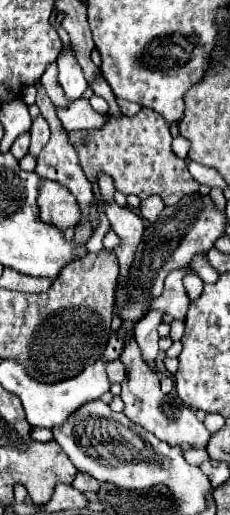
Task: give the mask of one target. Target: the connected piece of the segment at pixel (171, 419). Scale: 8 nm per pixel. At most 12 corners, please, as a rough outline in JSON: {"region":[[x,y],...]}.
{"region":[[138,343],[122,353],[124,415],[172,447],[206,447],[210,431],[162,393]]}

